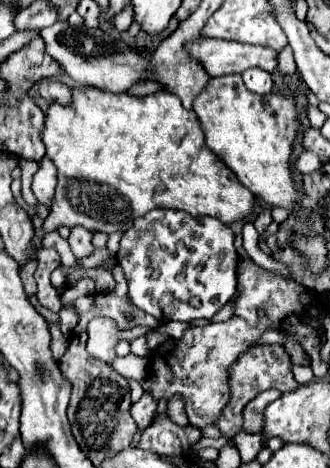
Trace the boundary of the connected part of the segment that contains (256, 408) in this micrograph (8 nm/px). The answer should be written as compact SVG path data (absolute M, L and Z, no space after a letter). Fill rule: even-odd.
M268 389L264 393L260 393L256 399L252 399L246 407L244 407L244 431L248 433L260 433L260 429L264 429L264 409L276 401L282 393L276 389Z

